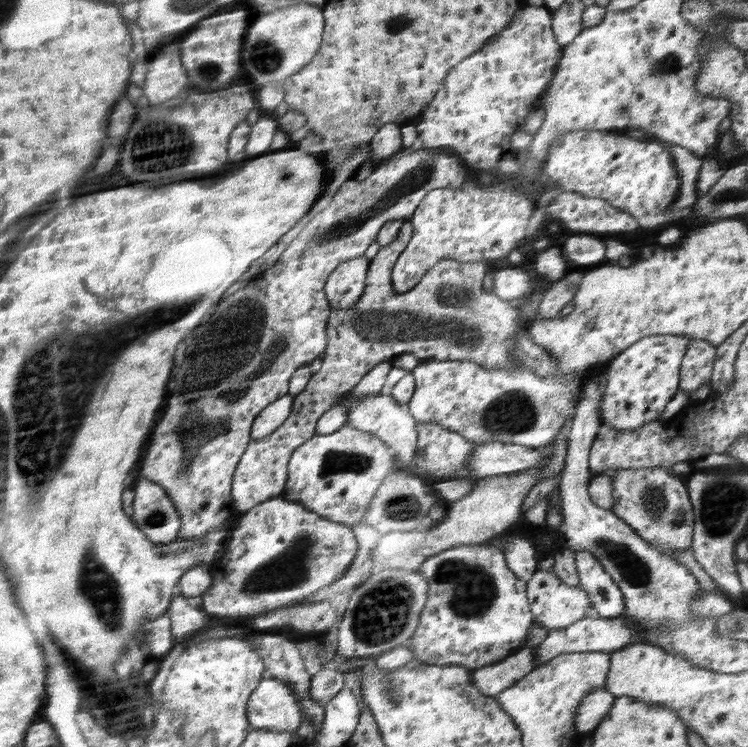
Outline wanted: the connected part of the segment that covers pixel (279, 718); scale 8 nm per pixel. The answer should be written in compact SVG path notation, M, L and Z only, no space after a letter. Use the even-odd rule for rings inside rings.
M267 676L248 700L246 712L254 729L296 731L301 723L301 707L290 686Z

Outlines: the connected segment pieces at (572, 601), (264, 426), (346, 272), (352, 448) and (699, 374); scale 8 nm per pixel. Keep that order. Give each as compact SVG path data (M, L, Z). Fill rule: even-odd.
M538 566L534 576L527 582L529 604L536 620L544 624L548 628L548 632L564 628L582 618L596 616L593 611L590 596L586 594L586 590L582 588L582 584L578 586L570 586L561 580L554 572L548 572Z
M286 394L280 399L269 404L254 420L250 430L250 440L262 438L272 434L284 423L293 408L294 398Z
M362 255L360 258L339 264L328 276L324 284L324 294L331 308L348 310L358 304L358 298L364 294L368 266L368 258Z
M344 424L340 430L332 434L312 436L308 442L298 446L297 451L290 456L288 482L281 497L291 503L305 505L307 509L328 520L353 527L366 518L366 507L370 505L370 500L382 481L401 467L394 448L388 448L384 441L370 432L362 432L361 429Z
M692 339L683 356L678 389L694 392L700 384L711 380L716 346L706 340Z

